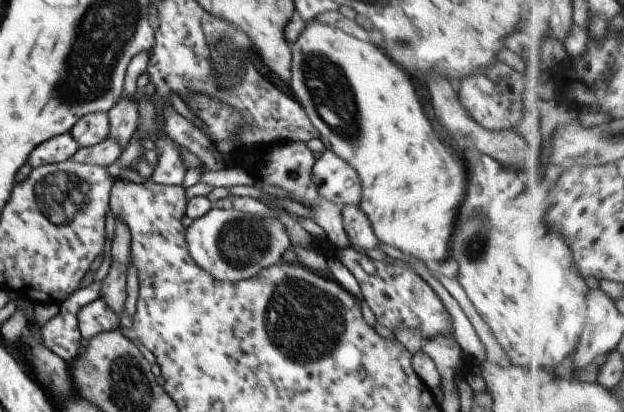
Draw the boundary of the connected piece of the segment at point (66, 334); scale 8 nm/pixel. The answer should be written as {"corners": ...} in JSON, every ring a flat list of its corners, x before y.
{"corners":[[92,282,87,288,71,293,59,305,59,314,47,320,41,328,41,344,61,356,65,362,73,364,79,358,81,332,77,314,83,306,99,298,101,282]]}

